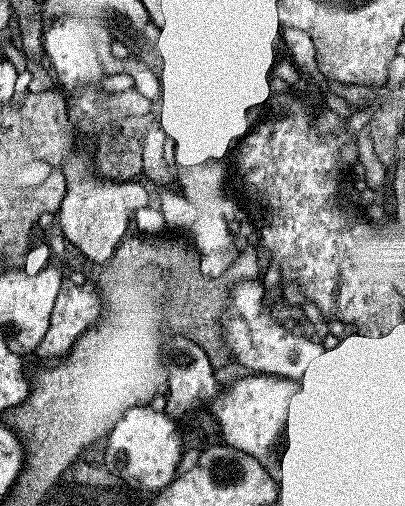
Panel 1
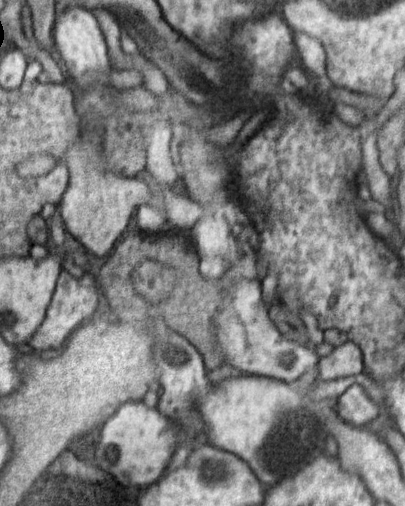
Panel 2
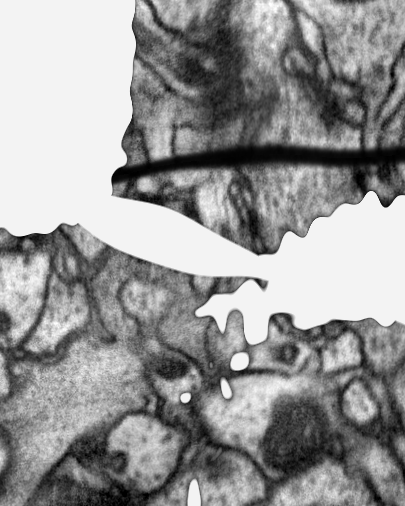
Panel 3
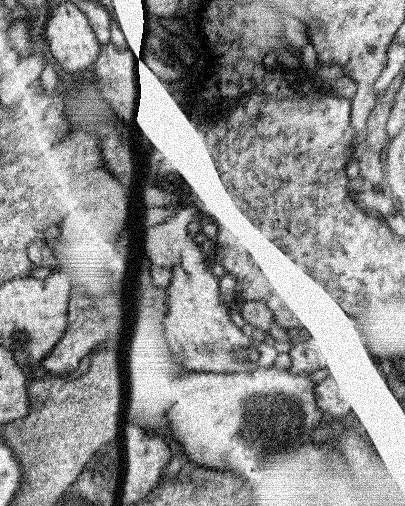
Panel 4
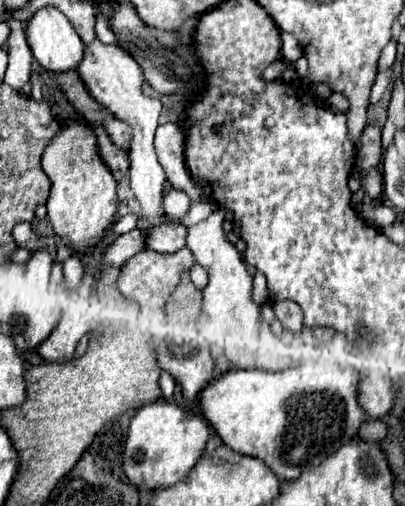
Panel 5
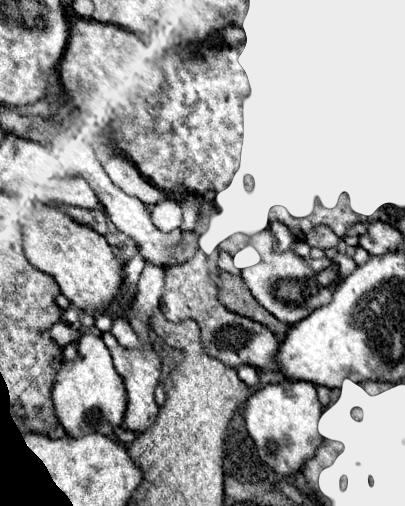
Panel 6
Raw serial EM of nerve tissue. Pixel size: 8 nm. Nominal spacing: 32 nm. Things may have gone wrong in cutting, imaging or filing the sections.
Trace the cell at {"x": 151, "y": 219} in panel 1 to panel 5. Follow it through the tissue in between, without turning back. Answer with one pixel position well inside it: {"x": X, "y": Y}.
{"x": 131, "y": 222}

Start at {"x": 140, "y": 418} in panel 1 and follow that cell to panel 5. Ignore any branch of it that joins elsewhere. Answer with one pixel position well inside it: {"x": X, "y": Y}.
{"x": 163, "y": 442}

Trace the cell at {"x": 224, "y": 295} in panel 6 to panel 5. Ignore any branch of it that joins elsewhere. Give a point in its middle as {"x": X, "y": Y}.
{"x": 185, "y": 305}

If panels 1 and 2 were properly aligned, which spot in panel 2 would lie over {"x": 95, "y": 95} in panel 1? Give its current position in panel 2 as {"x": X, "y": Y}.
{"x": 103, "y": 90}

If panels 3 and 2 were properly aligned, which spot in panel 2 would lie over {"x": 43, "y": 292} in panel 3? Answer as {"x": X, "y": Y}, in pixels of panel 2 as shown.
{"x": 51, "y": 289}

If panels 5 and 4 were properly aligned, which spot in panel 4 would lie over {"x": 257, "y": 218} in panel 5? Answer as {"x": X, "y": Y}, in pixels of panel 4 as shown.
{"x": 246, "y": 208}

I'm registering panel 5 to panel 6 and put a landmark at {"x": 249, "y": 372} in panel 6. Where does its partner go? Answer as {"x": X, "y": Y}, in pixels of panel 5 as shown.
{"x": 168, "y": 380}

